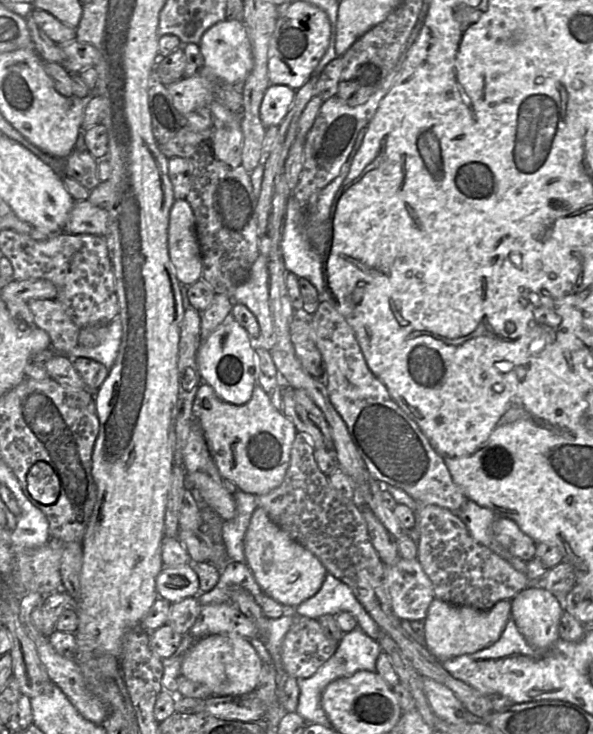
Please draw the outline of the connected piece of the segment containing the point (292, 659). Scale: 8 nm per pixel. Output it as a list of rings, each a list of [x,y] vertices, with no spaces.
[[[297,617],[282,641],[285,672],[297,679],[313,676],[335,653],[338,644],[324,634],[318,619]]]

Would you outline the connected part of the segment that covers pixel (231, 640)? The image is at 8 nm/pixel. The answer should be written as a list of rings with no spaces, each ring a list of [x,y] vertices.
[[[209,635],[188,650],[181,664],[181,675],[205,685],[213,696],[240,696],[256,689],[262,661],[249,640],[236,635]]]

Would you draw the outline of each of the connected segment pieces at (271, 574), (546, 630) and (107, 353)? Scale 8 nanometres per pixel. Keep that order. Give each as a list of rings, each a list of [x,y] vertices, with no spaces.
[[[257,507],[251,516],[243,549],[245,563],[260,589],[285,608],[296,608],[315,595],[328,573],[321,561],[278,526],[263,507]]]
[[[527,586],[511,600],[511,619],[534,648],[546,648],[556,642],[564,613],[563,599],[537,586]]]
[[[115,318],[108,325],[107,337],[99,345],[94,347],[84,347],[77,345],[67,355],[68,357],[88,357],[102,363],[108,369],[111,369],[118,355],[118,350],[122,337],[122,324],[120,318]]]

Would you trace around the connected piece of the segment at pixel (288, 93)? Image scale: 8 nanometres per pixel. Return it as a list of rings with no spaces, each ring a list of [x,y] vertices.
[[[269,85],[260,106],[260,118],[266,129],[282,123],[294,102],[295,94],[296,90],[287,85]]]

